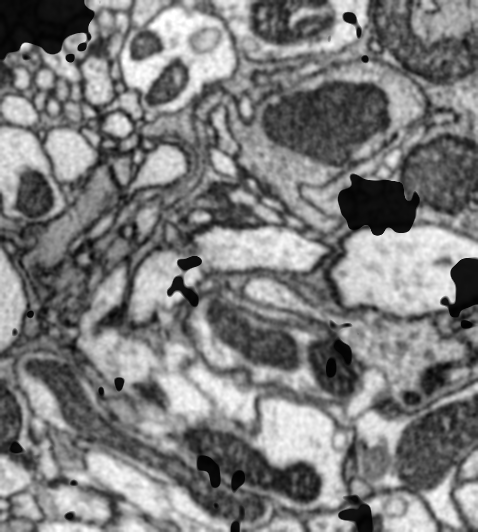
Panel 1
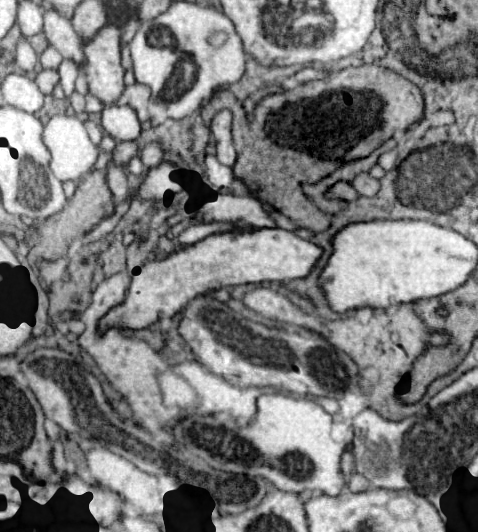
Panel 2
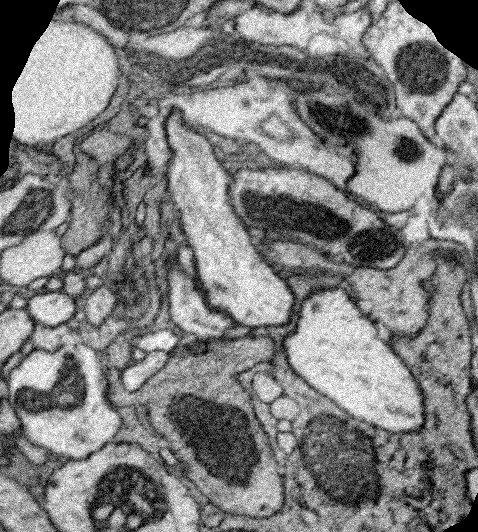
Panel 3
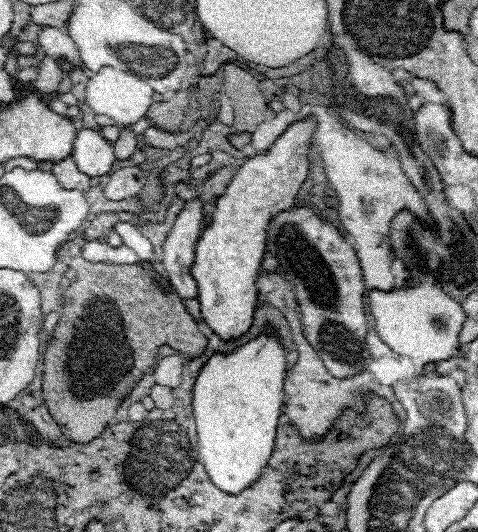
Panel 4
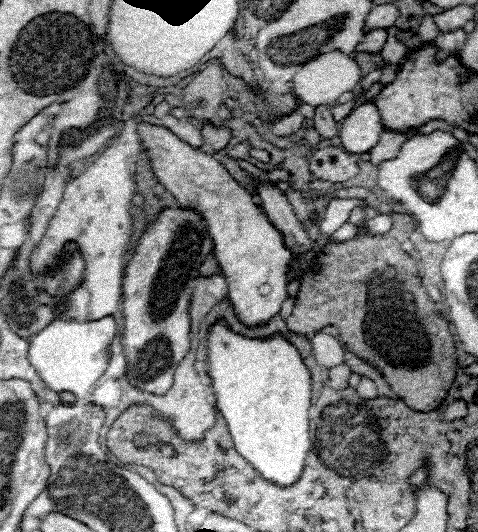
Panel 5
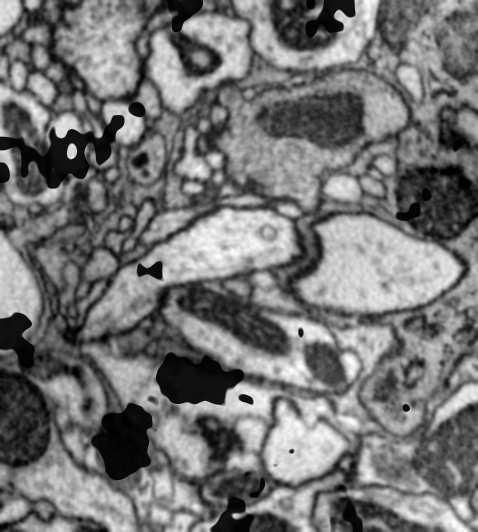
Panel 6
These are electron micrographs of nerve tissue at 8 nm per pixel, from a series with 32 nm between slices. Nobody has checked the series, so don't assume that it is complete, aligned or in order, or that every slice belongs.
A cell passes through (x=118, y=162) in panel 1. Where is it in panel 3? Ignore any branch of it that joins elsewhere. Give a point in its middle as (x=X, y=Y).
(x=91, y=256)

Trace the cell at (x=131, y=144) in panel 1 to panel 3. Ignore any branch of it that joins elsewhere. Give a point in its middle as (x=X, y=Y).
(x=74, y=285)

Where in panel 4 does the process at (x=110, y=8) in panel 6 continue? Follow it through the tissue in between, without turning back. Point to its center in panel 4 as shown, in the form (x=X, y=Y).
(x=31, y=127)

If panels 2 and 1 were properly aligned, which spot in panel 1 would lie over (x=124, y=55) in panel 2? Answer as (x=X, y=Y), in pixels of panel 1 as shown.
(x=114, y=66)

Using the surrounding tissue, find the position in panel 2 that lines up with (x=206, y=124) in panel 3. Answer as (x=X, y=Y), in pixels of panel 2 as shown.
(x=126, y=345)

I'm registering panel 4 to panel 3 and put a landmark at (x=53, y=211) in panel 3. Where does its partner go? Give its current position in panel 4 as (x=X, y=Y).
(x=167, y=78)

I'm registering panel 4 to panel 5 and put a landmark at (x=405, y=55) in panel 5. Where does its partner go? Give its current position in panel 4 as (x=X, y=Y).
(x=37, y=85)

